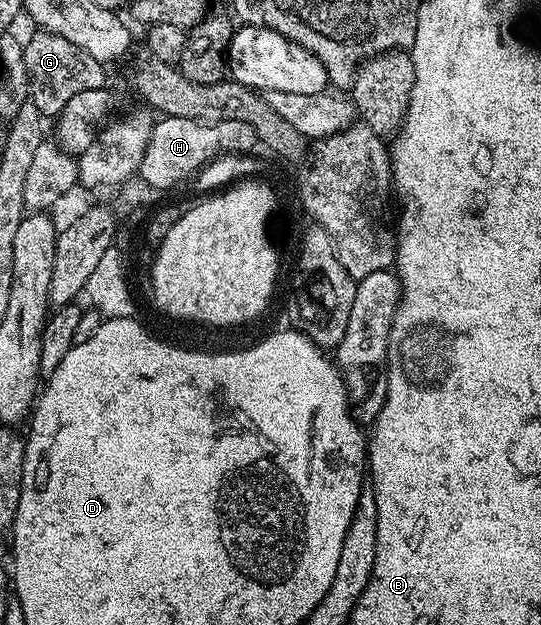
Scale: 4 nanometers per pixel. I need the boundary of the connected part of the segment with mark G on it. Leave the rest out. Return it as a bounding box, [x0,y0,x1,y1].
[24,30,106,118]

